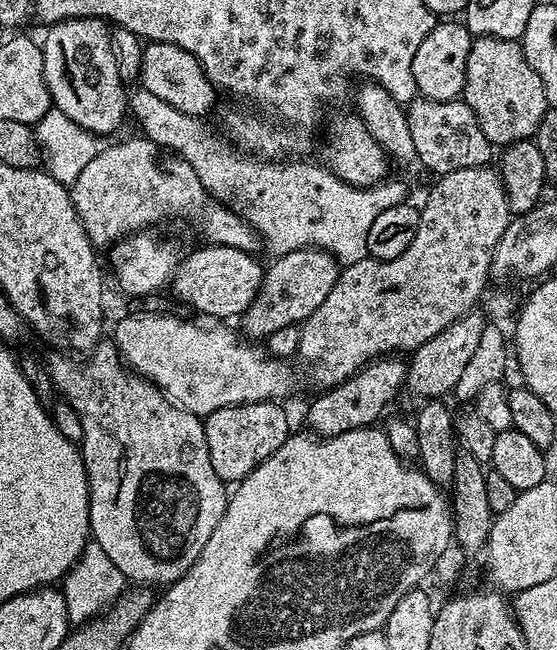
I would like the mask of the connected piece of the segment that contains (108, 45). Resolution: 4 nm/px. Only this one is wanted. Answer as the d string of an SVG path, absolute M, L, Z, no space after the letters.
M99 18L62 20L53 24L42 39L44 50L44 77L52 95L55 111L66 114L87 132L105 138L129 115L129 89L118 74L116 49L110 28Z

